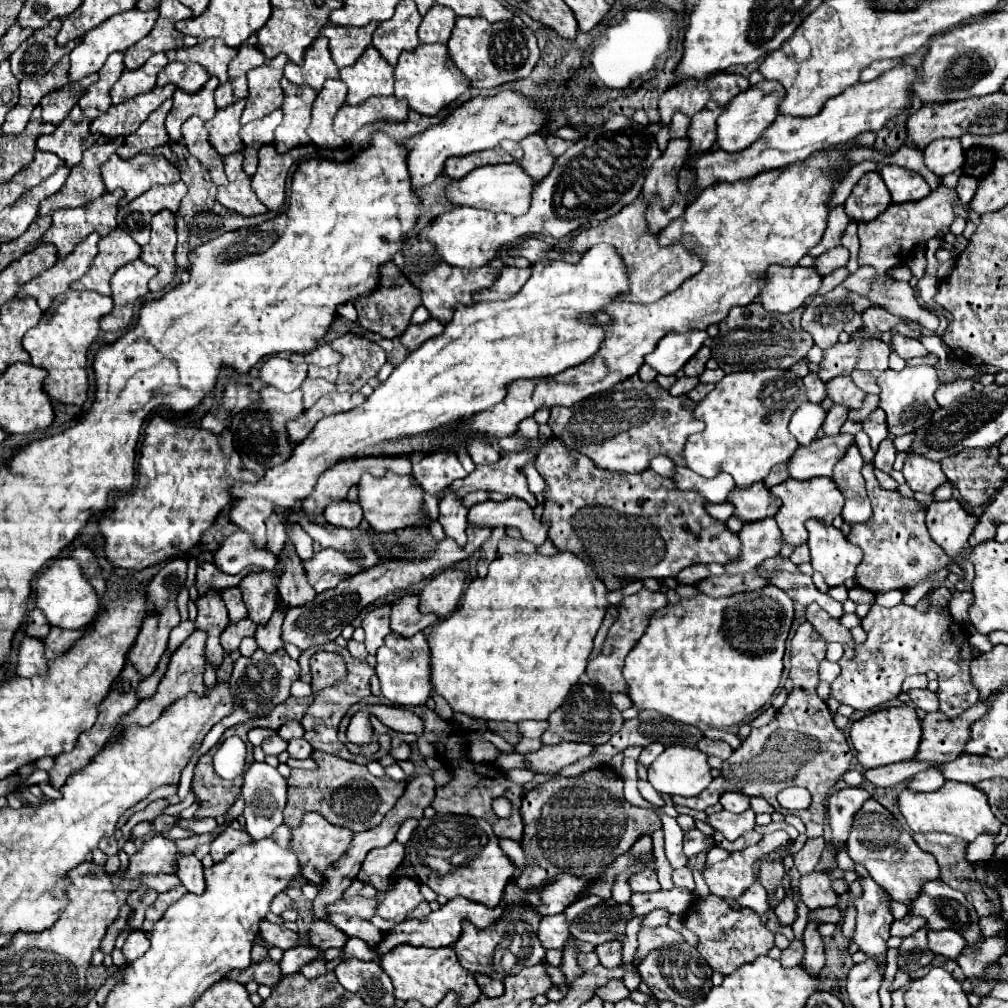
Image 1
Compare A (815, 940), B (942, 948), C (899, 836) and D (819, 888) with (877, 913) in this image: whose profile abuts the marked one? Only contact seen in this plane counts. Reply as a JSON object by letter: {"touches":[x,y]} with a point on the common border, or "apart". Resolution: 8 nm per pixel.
{"A":"apart","B":"apart","C":{"touches":[880,886]},"D":"apart"}

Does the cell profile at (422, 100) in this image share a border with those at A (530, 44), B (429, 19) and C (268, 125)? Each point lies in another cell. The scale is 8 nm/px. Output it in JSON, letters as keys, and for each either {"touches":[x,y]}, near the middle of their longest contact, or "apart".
{"A":{"touches":[456,66]},"B":{"touches":[433,42]},"C":"apart"}

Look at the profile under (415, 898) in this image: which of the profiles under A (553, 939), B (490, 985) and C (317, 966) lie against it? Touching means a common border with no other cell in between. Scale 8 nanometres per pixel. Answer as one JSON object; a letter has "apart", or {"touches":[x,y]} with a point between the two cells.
{"A":"apart","B":"apart","C":"apart"}

